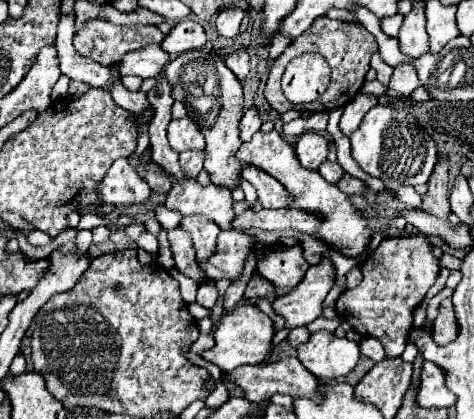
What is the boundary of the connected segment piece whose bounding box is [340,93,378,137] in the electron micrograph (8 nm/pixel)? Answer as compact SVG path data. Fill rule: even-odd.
M358 93L348 105L346 105L346 111L340 119L340 129L346 137L350 137L362 123L364 115L378 105L378 95L368 95L368 93Z

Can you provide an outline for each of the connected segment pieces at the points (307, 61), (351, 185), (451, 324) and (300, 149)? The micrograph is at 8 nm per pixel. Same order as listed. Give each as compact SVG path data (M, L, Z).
M318 53L292 59L282 77L282 91L292 103L316 101L330 83L330 67Z
M344 175L344 179L340 181L340 183L336 183L336 187L340 189L340 191L344 191L346 195L356 195L356 193L362 193L364 191L364 185L362 185L362 181L360 179L354 179L352 175Z
M444 299L440 303L440 313L438 317L432 321L432 339L438 345L448 345L458 337L458 321L454 315L454 307L452 307L452 299Z
M304 133L296 143L296 155L306 169L318 169L328 157L330 141L320 133Z

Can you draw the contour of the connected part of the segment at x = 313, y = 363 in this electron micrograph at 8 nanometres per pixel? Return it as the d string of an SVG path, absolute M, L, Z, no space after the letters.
M318 331L310 335L308 343L298 347L298 359L318 379L330 381L348 375L356 367L360 347L352 339L340 339L334 337L334 333Z

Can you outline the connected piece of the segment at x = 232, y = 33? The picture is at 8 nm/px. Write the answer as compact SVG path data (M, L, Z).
M240 7L224 9L222 13L218 13L218 17L216 17L216 31L218 31L218 35L222 35L222 37L236 37L242 17L244 17L244 11Z

